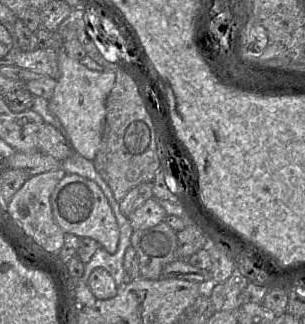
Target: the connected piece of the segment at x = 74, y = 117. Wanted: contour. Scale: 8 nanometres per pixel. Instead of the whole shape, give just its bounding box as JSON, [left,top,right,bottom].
[48,51,115,161]

